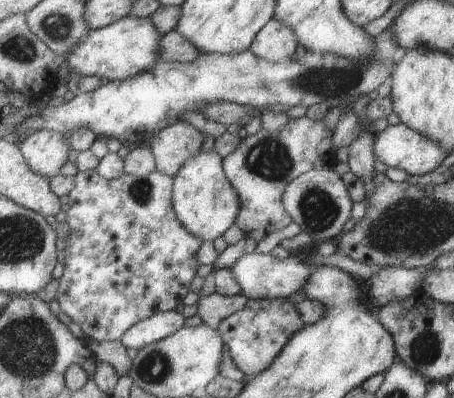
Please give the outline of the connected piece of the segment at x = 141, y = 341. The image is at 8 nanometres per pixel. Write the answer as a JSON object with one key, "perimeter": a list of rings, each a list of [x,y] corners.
{"perimeter":[[[175,310],[155,313],[155,315],[132,325],[119,337],[119,341],[123,343],[125,349],[134,347],[140,350],[150,343],[161,342],[161,339],[179,331],[184,326],[184,321],[184,315]]]}

